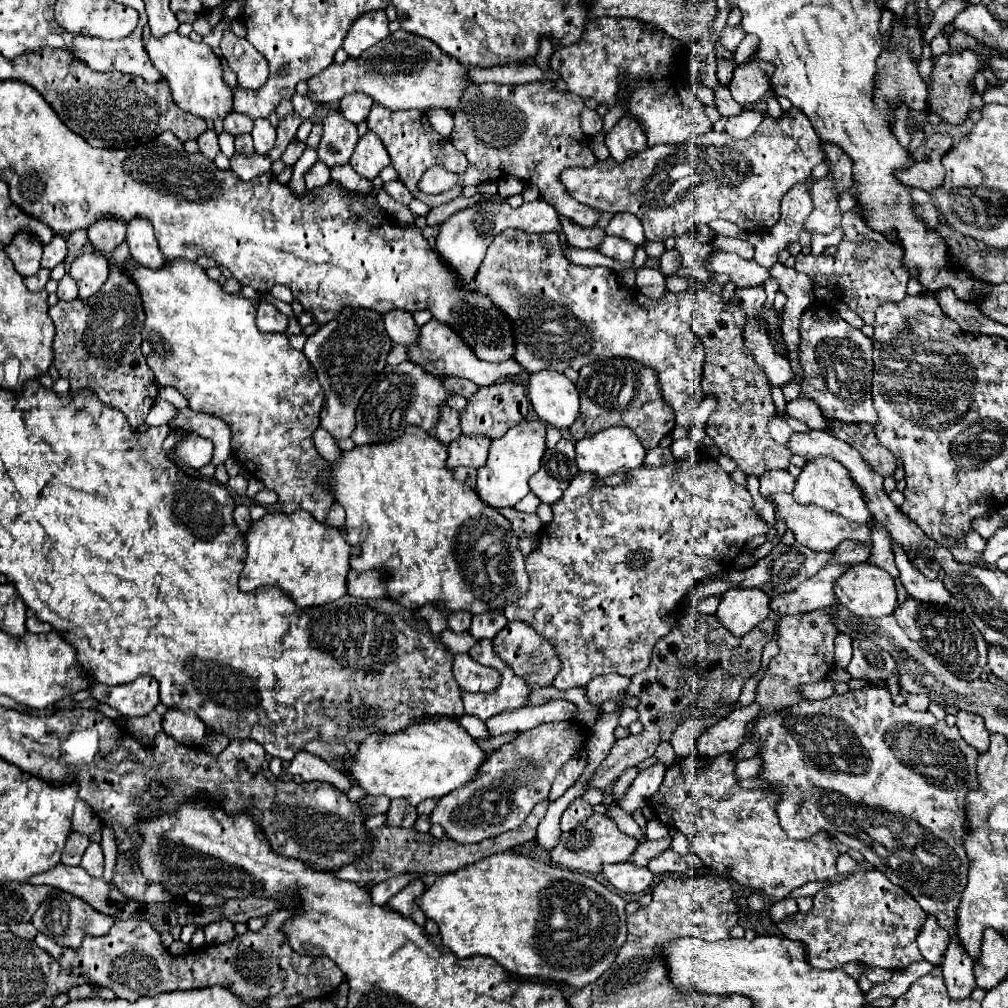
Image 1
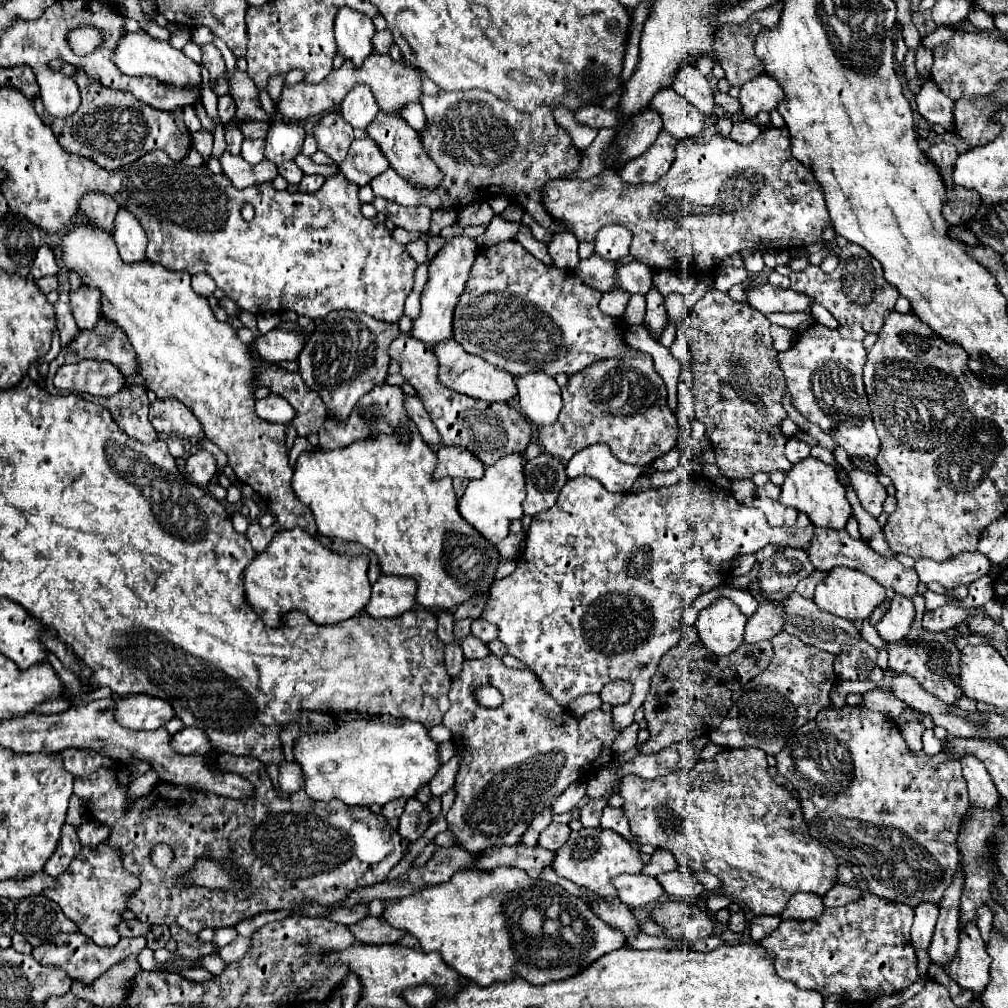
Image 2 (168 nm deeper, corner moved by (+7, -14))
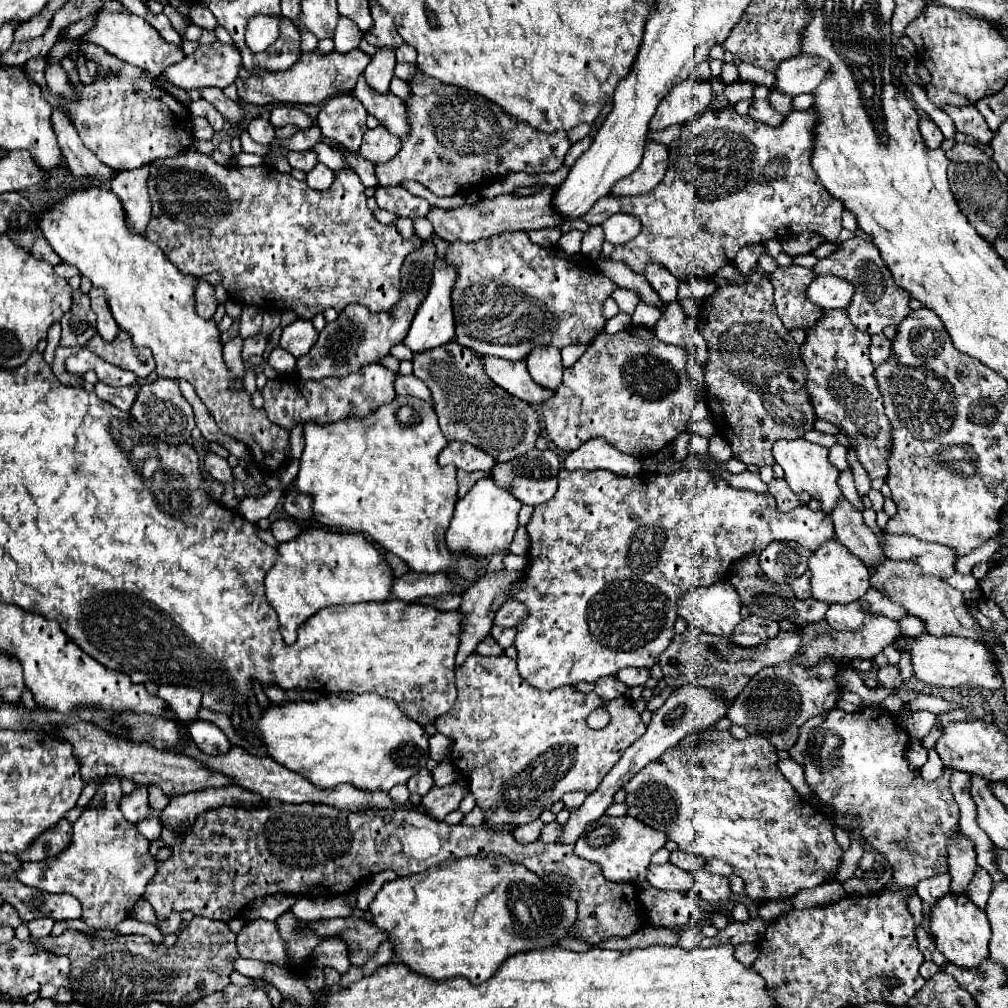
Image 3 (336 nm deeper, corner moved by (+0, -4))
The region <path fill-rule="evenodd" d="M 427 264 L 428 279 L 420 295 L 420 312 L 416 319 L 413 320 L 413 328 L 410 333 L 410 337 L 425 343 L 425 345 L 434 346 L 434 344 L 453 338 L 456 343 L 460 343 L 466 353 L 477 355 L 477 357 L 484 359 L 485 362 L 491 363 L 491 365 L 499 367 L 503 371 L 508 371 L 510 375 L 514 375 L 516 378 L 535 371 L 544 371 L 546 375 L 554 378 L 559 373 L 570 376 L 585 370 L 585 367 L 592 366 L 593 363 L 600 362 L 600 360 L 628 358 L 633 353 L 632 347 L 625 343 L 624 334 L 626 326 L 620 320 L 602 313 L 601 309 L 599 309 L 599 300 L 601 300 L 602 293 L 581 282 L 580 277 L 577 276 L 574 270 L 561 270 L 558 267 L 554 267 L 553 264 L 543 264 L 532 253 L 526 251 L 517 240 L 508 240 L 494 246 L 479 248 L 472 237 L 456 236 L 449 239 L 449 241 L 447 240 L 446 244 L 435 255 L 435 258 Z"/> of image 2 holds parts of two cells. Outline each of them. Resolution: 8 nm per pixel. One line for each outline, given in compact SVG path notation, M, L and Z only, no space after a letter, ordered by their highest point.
M456 236L447 240L435 258L427 263L428 279L420 295L420 312L413 320L410 337L429 346L452 338L455 306L464 291L465 282L467 282L471 266L477 258L478 250L479 247L472 237Z
M517 240L484 246L477 252L464 291L455 306L452 338L466 353L477 355L516 378L535 371L544 371L554 378L559 373L574 375L600 360L628 358L633 353L632 347L625 343L626 326L599 309L601 296L602 293L581 282L574 270L543 264Z

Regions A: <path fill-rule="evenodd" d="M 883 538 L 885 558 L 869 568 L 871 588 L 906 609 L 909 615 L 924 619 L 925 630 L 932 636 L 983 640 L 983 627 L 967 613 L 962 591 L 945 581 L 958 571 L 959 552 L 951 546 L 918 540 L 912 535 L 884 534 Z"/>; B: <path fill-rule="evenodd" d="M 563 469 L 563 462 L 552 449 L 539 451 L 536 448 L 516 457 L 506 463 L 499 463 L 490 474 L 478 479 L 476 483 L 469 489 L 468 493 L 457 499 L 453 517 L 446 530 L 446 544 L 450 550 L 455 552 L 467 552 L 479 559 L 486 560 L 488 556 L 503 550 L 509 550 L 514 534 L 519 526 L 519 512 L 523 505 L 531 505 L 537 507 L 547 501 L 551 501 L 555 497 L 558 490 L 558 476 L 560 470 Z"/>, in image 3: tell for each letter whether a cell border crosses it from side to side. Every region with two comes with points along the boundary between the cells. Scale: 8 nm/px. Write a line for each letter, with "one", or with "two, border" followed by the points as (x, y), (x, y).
A: two, border (885, 557), (914, 560), (925, 573), (938, 576), (944, 580)
B: two, border (488, 475), (500, 485), (506, 485), (523, 504)

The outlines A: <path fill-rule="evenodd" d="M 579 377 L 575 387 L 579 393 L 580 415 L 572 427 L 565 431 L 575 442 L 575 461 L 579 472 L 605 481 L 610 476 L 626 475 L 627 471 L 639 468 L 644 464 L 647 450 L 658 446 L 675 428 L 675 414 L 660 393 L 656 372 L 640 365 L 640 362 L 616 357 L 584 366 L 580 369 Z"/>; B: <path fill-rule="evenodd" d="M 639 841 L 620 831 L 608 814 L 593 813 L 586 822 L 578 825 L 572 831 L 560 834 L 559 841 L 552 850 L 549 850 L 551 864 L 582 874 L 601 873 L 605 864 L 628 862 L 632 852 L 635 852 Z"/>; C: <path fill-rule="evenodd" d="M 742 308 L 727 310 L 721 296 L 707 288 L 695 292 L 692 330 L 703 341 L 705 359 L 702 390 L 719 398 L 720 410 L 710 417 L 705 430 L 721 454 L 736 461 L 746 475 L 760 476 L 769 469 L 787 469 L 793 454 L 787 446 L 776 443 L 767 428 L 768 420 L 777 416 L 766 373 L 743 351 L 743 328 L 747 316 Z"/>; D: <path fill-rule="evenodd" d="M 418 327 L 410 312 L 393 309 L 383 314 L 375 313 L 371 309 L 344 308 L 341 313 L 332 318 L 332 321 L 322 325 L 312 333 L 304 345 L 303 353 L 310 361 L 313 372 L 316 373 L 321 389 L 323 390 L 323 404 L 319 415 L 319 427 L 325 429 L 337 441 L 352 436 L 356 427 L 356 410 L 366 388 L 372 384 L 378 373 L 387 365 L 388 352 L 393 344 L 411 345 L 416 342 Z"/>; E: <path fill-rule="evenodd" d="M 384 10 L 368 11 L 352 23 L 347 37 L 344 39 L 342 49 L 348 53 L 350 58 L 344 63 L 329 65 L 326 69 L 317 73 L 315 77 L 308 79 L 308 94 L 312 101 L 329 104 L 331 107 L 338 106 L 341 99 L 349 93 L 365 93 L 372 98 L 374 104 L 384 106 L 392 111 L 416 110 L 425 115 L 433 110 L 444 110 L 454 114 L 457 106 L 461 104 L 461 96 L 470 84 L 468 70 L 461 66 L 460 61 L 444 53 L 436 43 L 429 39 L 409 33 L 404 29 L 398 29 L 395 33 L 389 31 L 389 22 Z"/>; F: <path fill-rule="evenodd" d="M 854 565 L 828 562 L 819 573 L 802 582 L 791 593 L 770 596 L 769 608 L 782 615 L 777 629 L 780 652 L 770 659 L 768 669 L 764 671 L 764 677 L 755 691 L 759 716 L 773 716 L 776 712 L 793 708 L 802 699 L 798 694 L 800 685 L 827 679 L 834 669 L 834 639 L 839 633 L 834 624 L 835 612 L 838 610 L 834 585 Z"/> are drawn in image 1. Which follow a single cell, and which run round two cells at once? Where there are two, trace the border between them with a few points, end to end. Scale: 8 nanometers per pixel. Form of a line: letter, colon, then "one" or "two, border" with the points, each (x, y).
A: two, border (575, 442), (610, 426), (624, 425), (647, 449)
B: one
C: one
D: two, border (383, 314), (383, 327), (393, 343)
E: two, border (391, 32), (368, 47), (357, 58), (350, 58)
F: two, border (837, 605), (833, 604), (825, 608), (795, 612), (792, 615), (782, 616)

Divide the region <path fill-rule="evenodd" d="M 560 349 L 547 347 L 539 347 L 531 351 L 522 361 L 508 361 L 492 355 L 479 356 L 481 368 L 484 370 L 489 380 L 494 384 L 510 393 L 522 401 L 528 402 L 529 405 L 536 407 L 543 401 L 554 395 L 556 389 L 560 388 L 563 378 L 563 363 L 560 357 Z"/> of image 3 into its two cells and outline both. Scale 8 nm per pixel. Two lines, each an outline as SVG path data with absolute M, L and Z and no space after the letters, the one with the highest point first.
M550 346L539 347L532 350L525 360L531 379L540 385L540 388L549 389L549 392L555 392L562 384L565 368L560 351Z
M481 354L479 362L489 380L513 397L528 402L533 407L539 406L554 395L554 392L540 388L540 385L531 379L525 360L508 361L500 357Z

